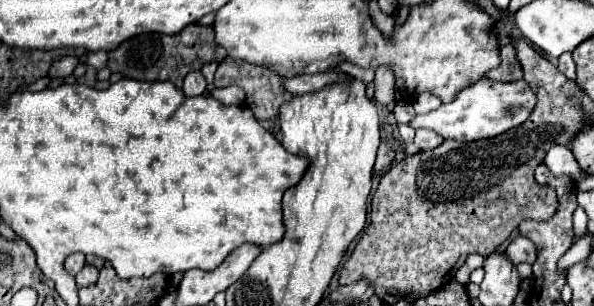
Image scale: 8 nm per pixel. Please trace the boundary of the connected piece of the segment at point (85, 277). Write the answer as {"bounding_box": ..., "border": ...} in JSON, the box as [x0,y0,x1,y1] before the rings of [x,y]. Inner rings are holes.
{"bounding_box":[75,265,99,287],"border":[[[85,265],[85,267],[77,273],[75,279],[77,279],[77,285],[79,285],[79,287],[87,287],[87,285],[95,283],[97,275],[99,275],[99,271],[97,271],[93,265]]]}

